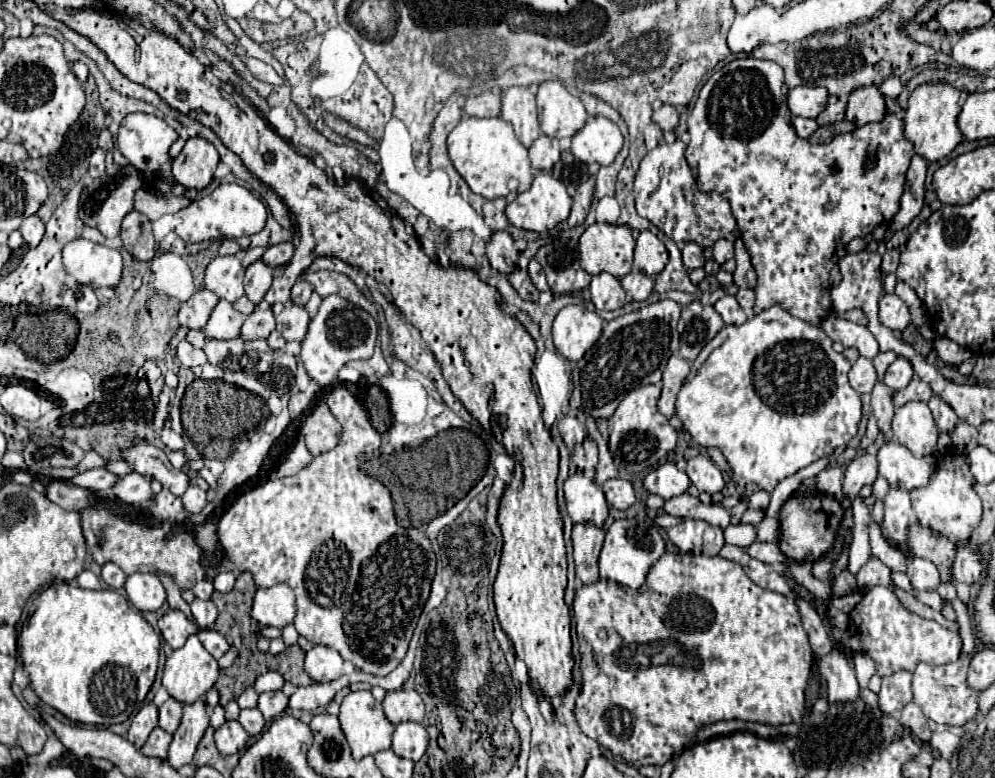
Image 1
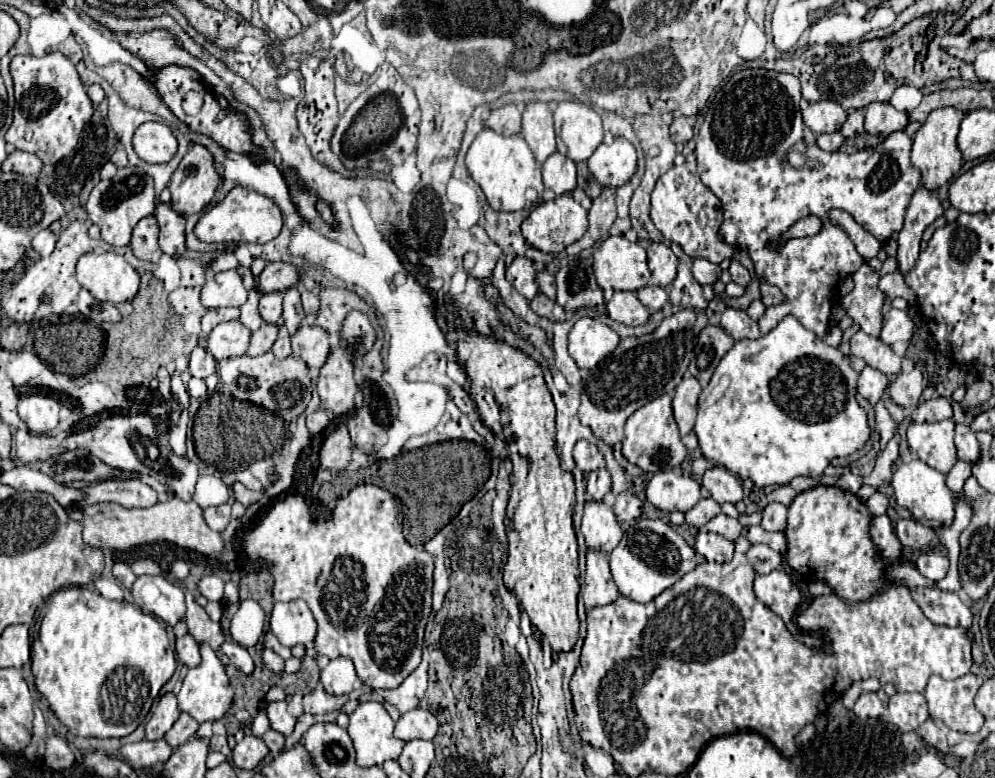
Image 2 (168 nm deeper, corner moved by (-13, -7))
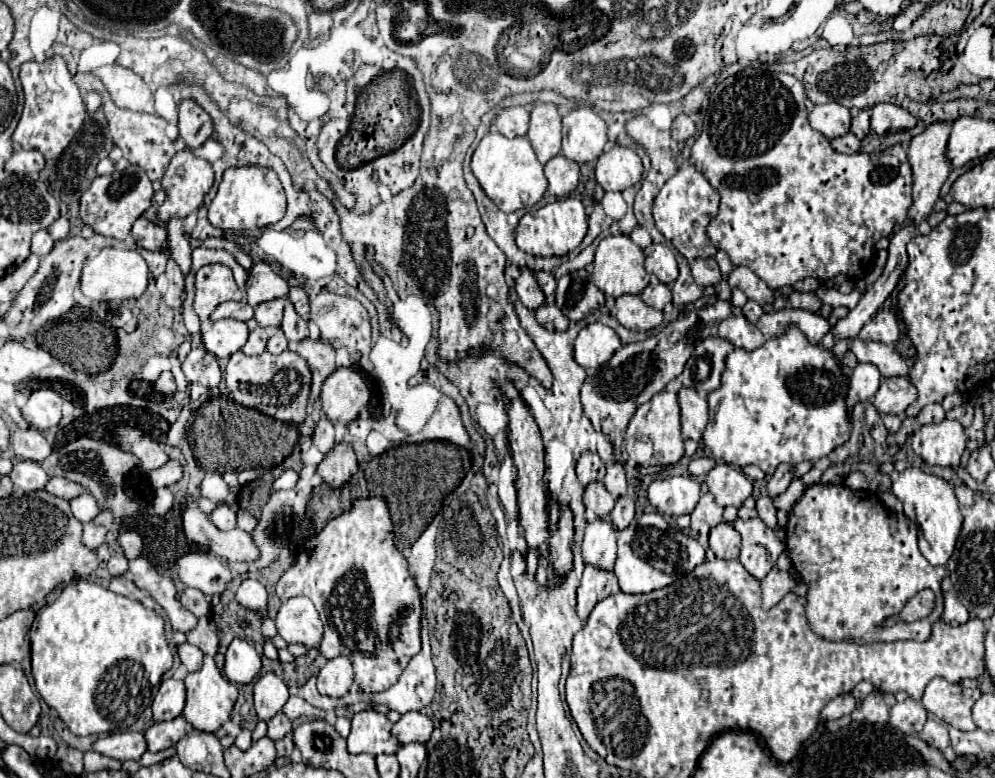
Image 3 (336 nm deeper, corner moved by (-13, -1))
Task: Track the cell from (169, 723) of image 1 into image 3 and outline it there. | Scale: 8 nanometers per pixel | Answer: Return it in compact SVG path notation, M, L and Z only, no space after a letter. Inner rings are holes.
M184 715L172 719L172 721L164 721L164 723L154 723L146 733L146 743L148 743L148 751L156 753L162 749L168 749L172 745L176 745L184 735L186 735L186 727L188 721Z

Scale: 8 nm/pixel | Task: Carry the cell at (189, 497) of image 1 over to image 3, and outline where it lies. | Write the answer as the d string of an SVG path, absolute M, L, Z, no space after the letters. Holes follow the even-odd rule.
M218 505L212 513L210 513L210 521L222 529L222 531L228 531L228 529L234 529L236 527L236 513L228 507L228 505Z

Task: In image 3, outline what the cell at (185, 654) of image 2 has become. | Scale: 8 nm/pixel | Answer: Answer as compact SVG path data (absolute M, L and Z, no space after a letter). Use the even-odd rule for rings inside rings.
M190 643L178 645L178 655L180 655L180 661L188 667L188 671L200 669L204 653L200 649L196 649L196 645L190 645Z

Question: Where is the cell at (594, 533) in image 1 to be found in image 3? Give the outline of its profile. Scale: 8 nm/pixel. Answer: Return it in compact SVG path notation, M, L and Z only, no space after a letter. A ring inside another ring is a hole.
M586 565L582 583L578 587L578 607L576 609L580 617L586 619L590 611L594 609L594 605L612 593L620 593L616 575L612 571L606 571L594 565Z

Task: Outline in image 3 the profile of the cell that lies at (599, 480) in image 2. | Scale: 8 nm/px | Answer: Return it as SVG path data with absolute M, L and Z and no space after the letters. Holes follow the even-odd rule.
M594 481L584 491L584 505L586 505L588 511L596 513L598 517L606 517L612 511L612 507L614 507L614 499L606 491L602 481Z

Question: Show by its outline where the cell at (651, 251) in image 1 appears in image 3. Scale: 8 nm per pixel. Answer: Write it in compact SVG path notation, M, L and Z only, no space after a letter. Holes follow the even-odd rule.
M652 243L650 247L644 249L644 255L646 255L646 271L648 273L658 277L658 281L662 281L666 285L676 281L678 265L676 265L676 257L670 247Z

